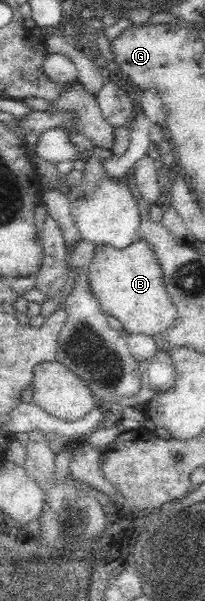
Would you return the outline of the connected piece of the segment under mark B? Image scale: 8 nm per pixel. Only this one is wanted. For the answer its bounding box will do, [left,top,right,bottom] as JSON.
[85,238,176,336]

